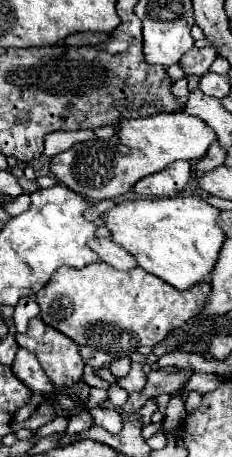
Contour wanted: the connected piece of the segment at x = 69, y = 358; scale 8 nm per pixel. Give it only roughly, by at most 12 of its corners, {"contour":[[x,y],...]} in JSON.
{"contour":[[30,321],[16,335],[56,385],[80,381],[78,345],[56,329]]}

